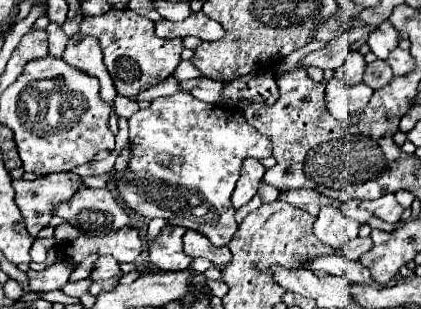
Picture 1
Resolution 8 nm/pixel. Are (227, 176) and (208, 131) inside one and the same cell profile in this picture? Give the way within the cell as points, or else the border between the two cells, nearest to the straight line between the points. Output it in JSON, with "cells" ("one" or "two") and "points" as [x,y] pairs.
{"cells":"one","points":[[215,153]]}

